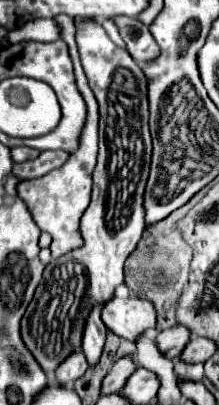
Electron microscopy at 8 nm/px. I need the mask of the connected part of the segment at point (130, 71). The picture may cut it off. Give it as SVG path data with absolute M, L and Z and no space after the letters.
M73 18L75 28L77 28L77 46L83 62L83 70L89 78L91 90L95 92L95 98L99 102L99 156L97 156L97 166L93 172L93 194L91 194L91 204L85 210L81 218L81 238L83 246L63 254L57 260L51 260L45 266L43 278L35 290L35 296L31 304L27 306L27 312L21 320L21 332L23 332L23 342L39 360L41 368L47 372L49 378L53 378L57 366L77 352L81 348L81 338L85 330L87 316L91 310L99 304L105 306L113 296L117 286L125 282L123 276L123 264L127 256L137 248L137 242L141 240L143 234L143 188L147 182L147 172L151 164L151 136L149 136L149 112L147 112L147 78L143 72L139 72L139 64L129 56L125 48L115 48L111 44L109 36L105 34L103 26L95 18Z

